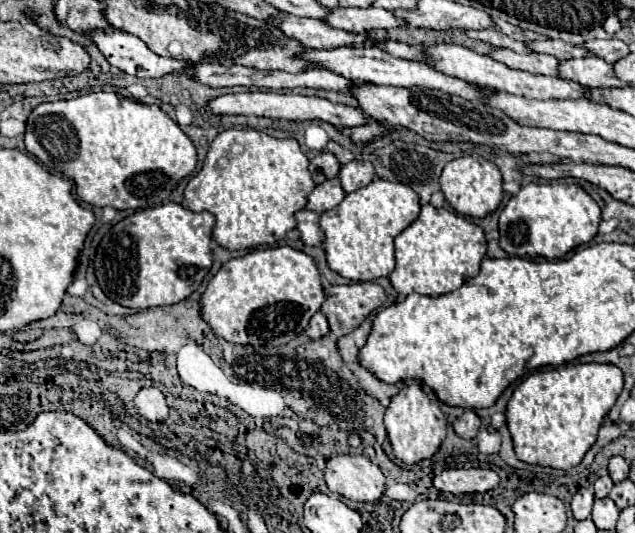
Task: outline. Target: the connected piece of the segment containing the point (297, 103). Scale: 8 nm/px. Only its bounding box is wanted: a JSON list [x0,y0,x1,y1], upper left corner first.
[209,92,373,128]

